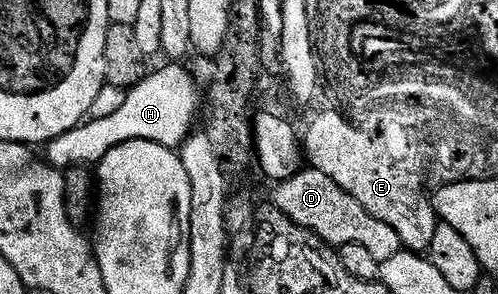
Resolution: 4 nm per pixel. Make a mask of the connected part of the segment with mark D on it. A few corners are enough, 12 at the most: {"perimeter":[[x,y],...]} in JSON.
{"perimeter":[[307,167],[272,189],[274,207],[326,244],[380,262],[400,234],[328,174]]}

